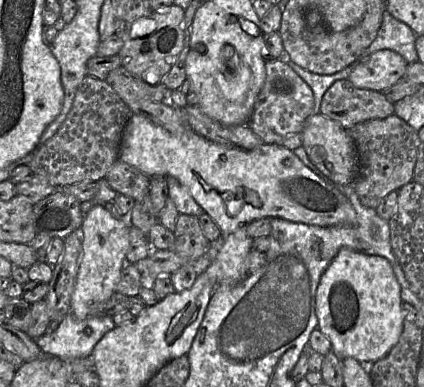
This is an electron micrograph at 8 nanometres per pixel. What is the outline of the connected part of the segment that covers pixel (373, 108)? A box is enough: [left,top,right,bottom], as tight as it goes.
[319,78,394,131]

